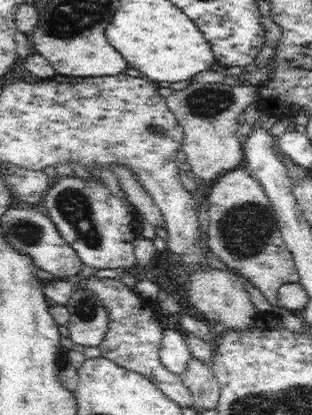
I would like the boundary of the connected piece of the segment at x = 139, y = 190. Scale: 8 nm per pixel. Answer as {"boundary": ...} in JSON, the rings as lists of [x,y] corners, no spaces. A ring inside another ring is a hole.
{"boundary":[[[123,164],[110,166],[110,170],[118,179],[119,186],[128,197],[134,213],[156,227],[163,226],[165,228],[165,220],[161,211],[151,198],[151,194],[146,192],[146,188],[138,182],[135,173]]]}

